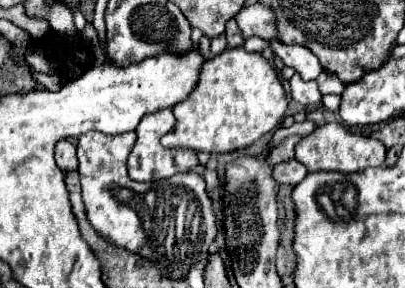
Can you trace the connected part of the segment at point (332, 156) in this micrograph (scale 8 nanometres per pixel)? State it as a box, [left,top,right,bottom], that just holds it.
[295,124,385,172]

